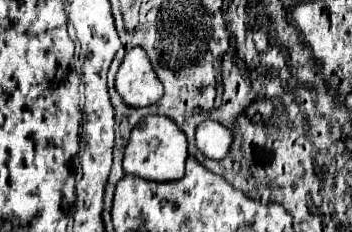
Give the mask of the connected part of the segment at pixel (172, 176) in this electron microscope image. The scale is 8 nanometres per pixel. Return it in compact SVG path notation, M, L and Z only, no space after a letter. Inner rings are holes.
M147 115L143 117L135 129L131 131L125 157L123 157L123 169L127 175L135 175L147 181L177 181L185 175L185 159L187 153L187 137L181 133L181 129L171 121L169 117L161 115Z

